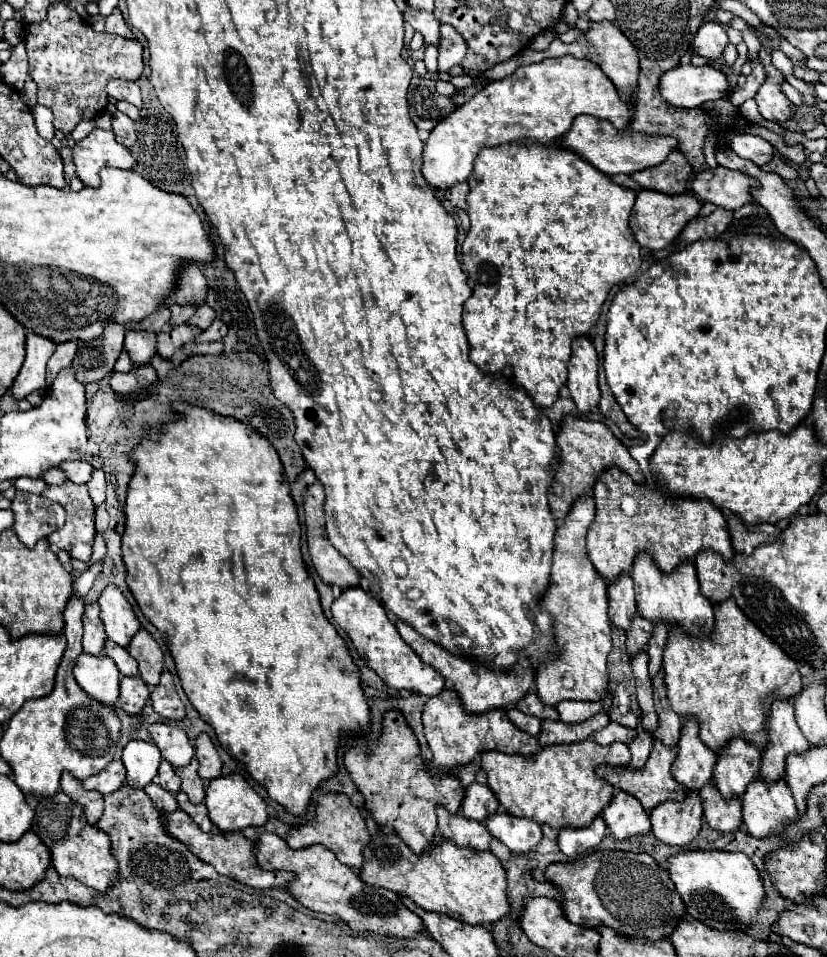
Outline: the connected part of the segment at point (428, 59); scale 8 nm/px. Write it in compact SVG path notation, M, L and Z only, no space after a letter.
M432 45L426 47L424 63L426 63L428 71L438 71L438 49L436 49L436 47L432 47Z

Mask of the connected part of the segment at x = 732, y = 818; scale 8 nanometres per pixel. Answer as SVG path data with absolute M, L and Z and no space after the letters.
M714 785L702 787L700 791L704 805L706 823L720 833L734 833L742 827L742 803L740 799L724 801Z

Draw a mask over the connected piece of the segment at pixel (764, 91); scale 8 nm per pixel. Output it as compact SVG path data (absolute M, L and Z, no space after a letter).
M766 47L760 49L758 53L758 59L760 63L764 65L766 69L766 81L762 83L762 87L758 89L756 93L756 103L758 103L758 109L762 113L762 117L766 117L768 121L776 121L776 123L782 123L782 121L788 121L794 117L796 113L796 107L794 103L782 93L782 83L786 81L782 71L778 71L772 61L770 61L770 51Z

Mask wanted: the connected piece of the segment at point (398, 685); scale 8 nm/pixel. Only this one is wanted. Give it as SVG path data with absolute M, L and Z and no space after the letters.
M352 587L348 591L342 591L342 595L332 603L332 617L348 633L358 655L382 677L388 687L398 691L408 689L426 697L434 697L444 691L444 677L430 665L422 663L422 659L400 639L400 633L388 619L382 603L376 597L368 595L364 589Z

